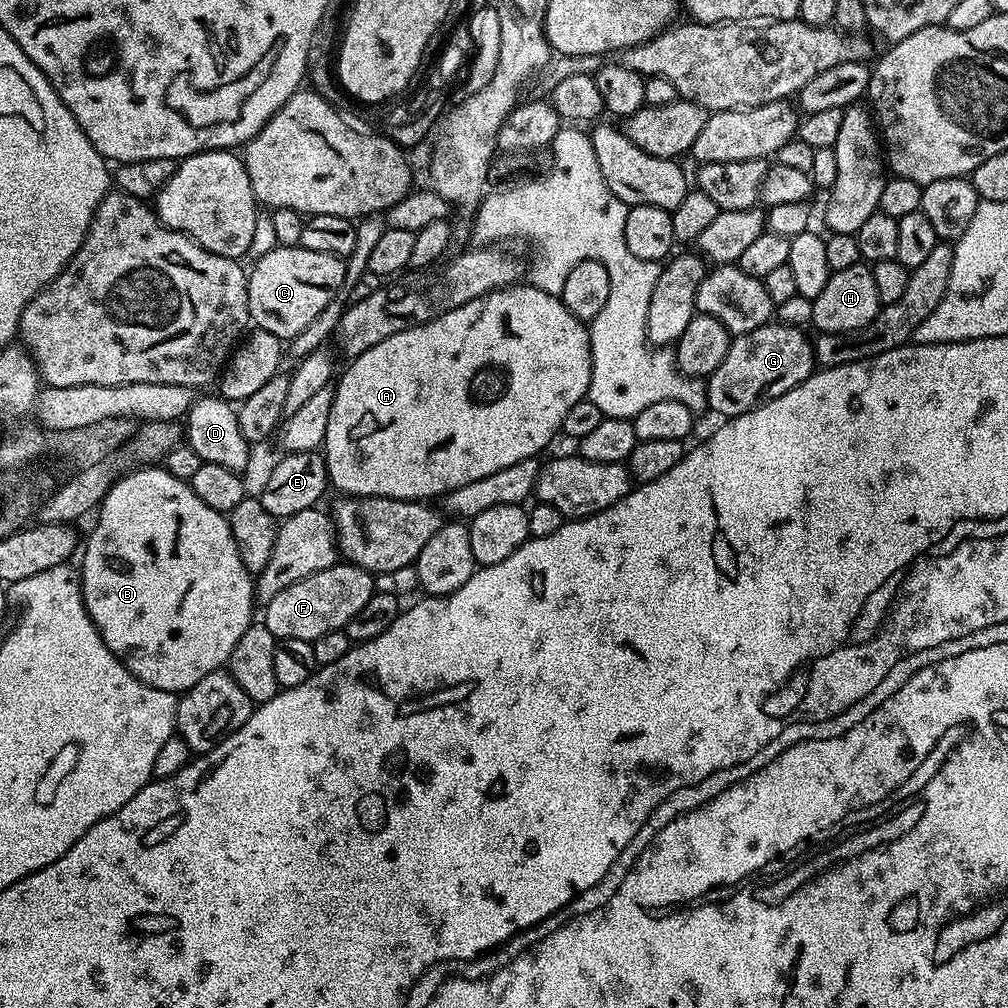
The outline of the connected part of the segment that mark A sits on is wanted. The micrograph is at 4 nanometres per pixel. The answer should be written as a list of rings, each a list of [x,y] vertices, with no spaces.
[[[517,282],[510,285],[509,288],[499,288],[493,292],[487,292],[485,296],[474,298],[470,302],[466,302],[462,306],[458,306],[454,310],[450,310],[446,314],[442,314],[438,318],[434,318],[425,324],[415,324],[413,328],[402,330],[398,334],[390,334],[390,338],[386,338],[382,342],[378,342],[374,346],[370,346],[370,350],[366,350],[359,358],[353,359],[352,364],[344,373],[339,373],[338,379],[334,384],[332,394],[332,405],[330,406],[330,420],[326,422],[326,430],[328,433],[324,435],[322,452],[324,461],[326,462],[326,470],[328,471],[328,482],[333,489],[337,488],[337,493],[346,496],[381,496],[382,498],[394,498],[395,500],[415,500],[417,502],[427,501],[427,496],[436,496],[442,498],[450,490],[458,490],[458,486],[466,486],[466,482],[478,482],[478,478],[486,478],[486,474],[495,474],[498,470],[506,470],[506,466],[514,466],[514,462],[522,462],[531,456],[539,457],[540,451],[551,442],[557,435],[561,435],[563,419],[569,413],[570,408],[578,403],[579,400],[585,399],[588,395],[588,387],[590,386],[590,374],[592,373],[592,343],[590,342],[590,328],[585,321],[574,318],[574,314],[570,314],[570,310],[566,310],[566,306],[560,300],[559,295],[547,292],[544,288],[535,288],[529,282]]]

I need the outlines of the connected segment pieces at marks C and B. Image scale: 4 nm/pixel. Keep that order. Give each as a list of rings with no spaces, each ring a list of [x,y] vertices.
[[[277,246],[251,265],[248,277],[248,315],[261,332],[292,342],[325,309],[343,285],[345,261],[334,254],[318,254],[299,246]]]
[[[141,466],[129,471],[126,478],[121,478],[112,485],[100,503],[96,527],[87,533],[88,545],[84,548],[84,565],[79,565],[80,589],[84,595],[84,605],[94,622],[94,626],[102,634],[108,649],[112,651],[144,684],[154,686],[158,690],[183,694],[194,682],[202,682],[206,674],[221,671],[227,665],[234,646],[238,646],[238,638],[246,634],[246,630],[254,623],[252,608],[257,607],[256,585],[253,573],[246,570],[240,557],[238,542],[234,542],[232,527],[228,525],[225,513],[214,510],[194,494],[191,483],[174,478],[162,466]]]

